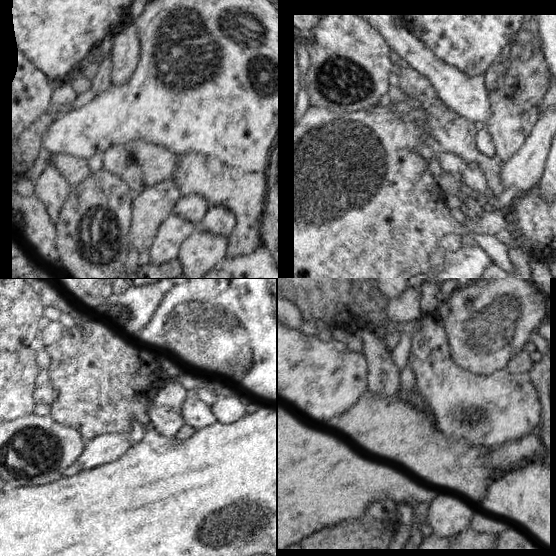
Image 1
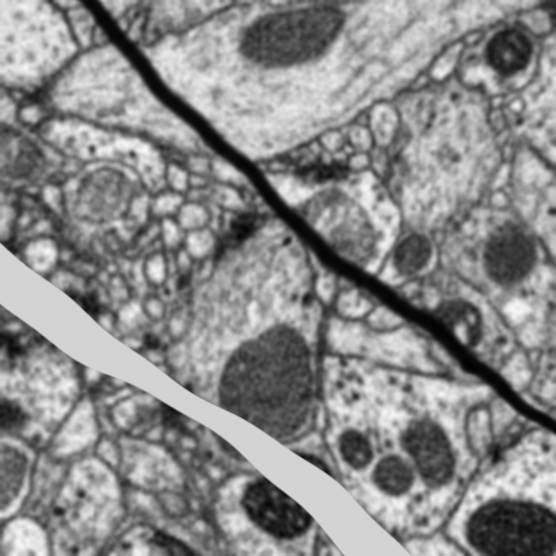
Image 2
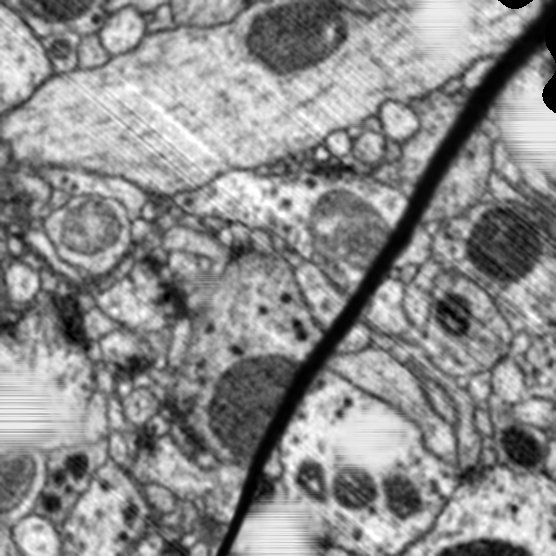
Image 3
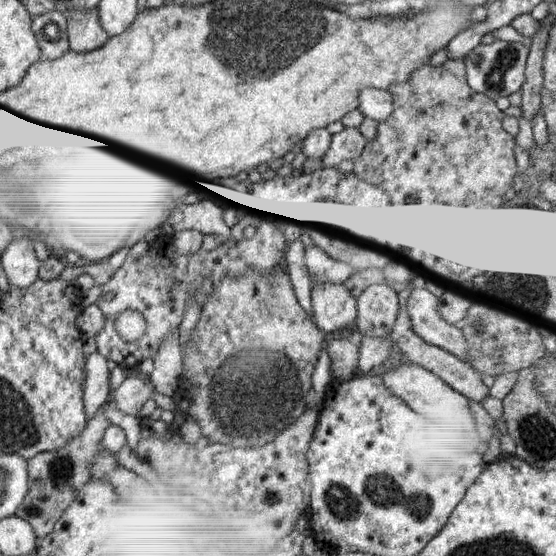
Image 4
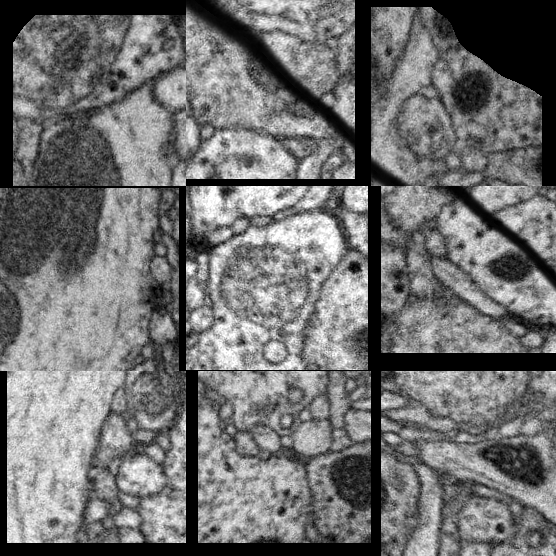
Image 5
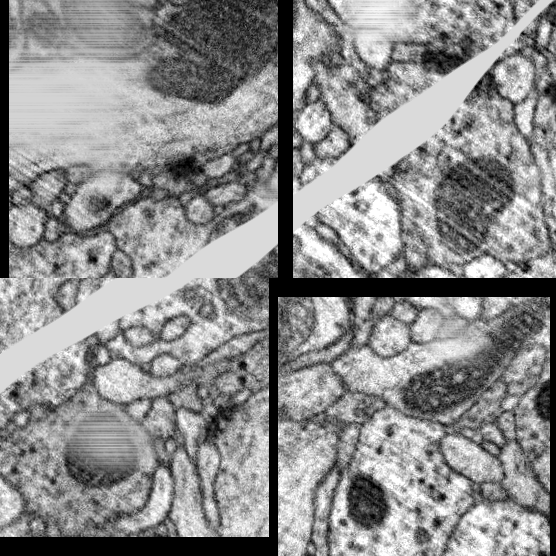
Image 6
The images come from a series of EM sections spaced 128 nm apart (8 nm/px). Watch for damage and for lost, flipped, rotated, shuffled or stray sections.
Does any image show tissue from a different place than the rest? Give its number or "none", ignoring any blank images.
none

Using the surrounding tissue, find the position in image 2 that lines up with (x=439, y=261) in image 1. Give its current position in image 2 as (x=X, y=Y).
(x=171, y=308)

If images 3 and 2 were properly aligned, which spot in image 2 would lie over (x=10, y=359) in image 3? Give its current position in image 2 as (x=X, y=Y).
(x=3, y=362)

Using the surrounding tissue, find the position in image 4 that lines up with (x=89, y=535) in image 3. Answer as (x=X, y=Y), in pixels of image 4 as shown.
(x=73, y=540)

